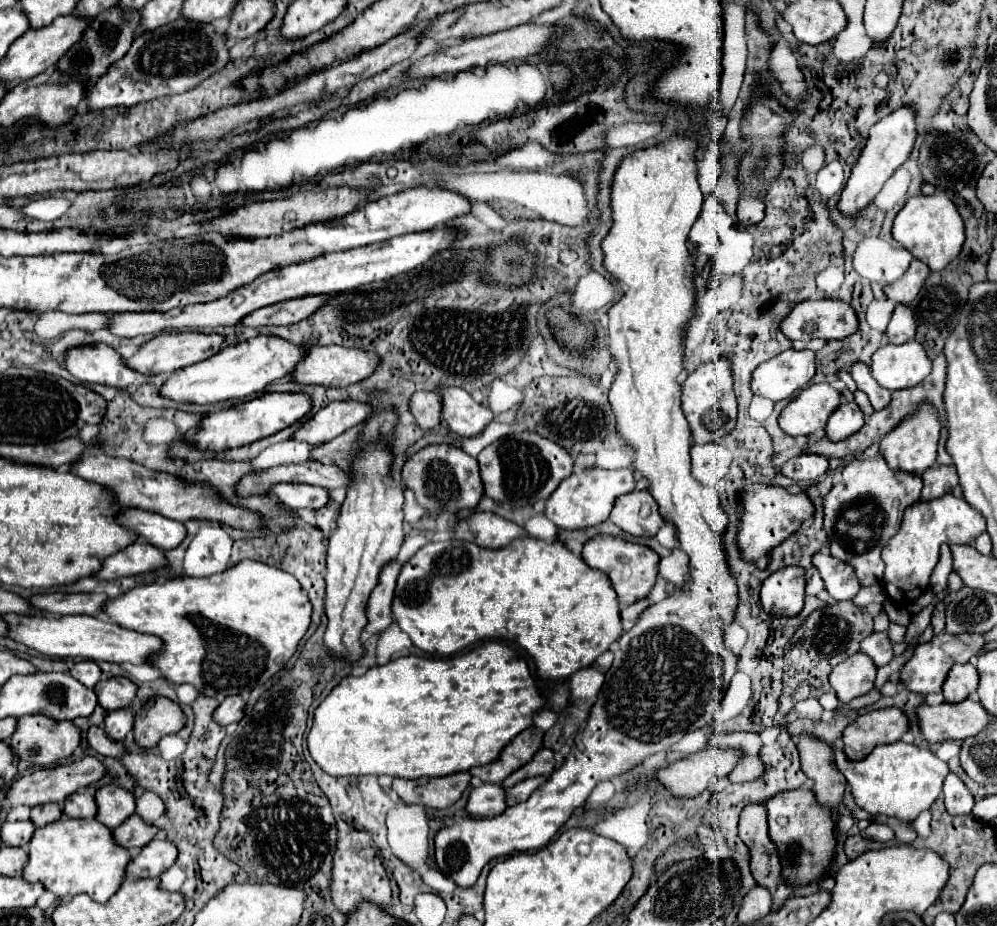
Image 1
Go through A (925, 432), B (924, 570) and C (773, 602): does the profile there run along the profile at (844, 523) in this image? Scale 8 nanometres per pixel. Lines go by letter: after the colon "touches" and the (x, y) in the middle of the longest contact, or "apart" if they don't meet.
A: touches (893, 468)
B: touches (891, 537)
C: apart

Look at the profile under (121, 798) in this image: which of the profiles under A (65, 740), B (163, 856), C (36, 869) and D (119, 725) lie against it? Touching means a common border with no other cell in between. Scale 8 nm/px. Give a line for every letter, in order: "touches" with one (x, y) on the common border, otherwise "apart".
A: apart
B: apart
C: touches (102, 824)
D: apart

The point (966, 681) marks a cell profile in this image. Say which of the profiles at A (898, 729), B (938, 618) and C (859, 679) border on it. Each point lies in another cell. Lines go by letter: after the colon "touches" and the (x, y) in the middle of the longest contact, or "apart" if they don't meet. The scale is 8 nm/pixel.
A: apart
B: apart
C: apart

